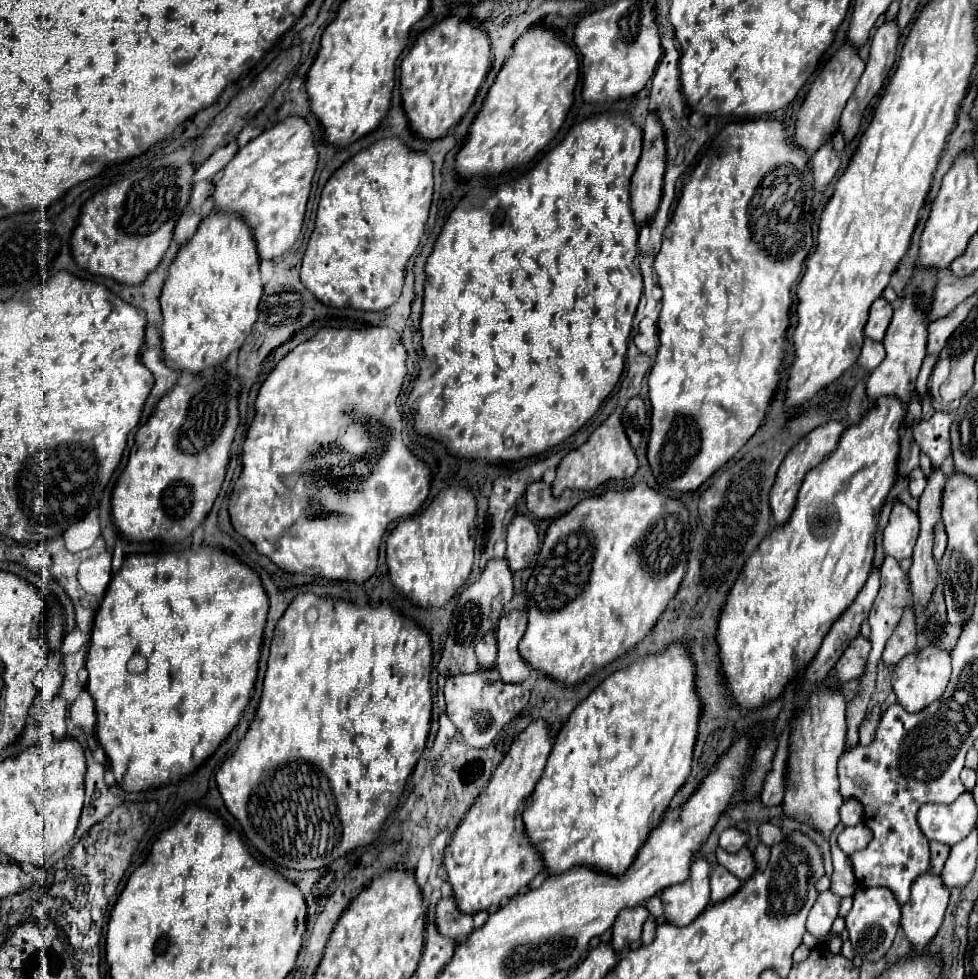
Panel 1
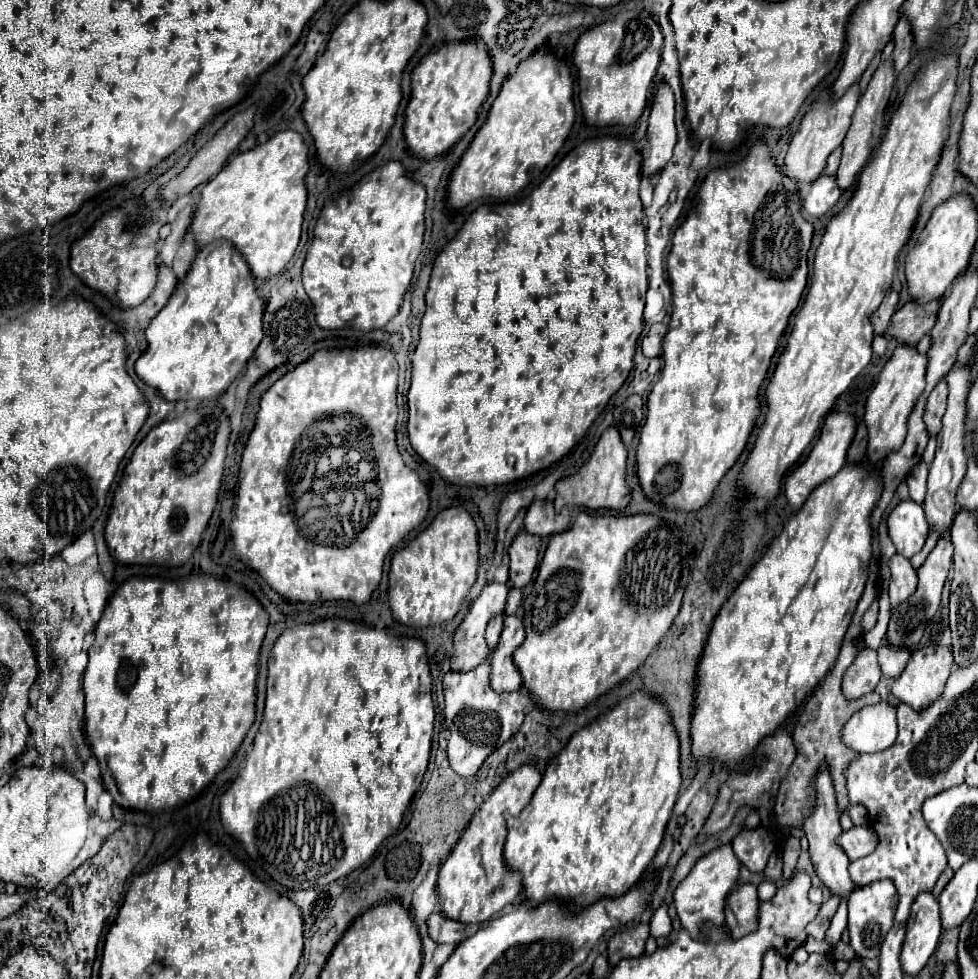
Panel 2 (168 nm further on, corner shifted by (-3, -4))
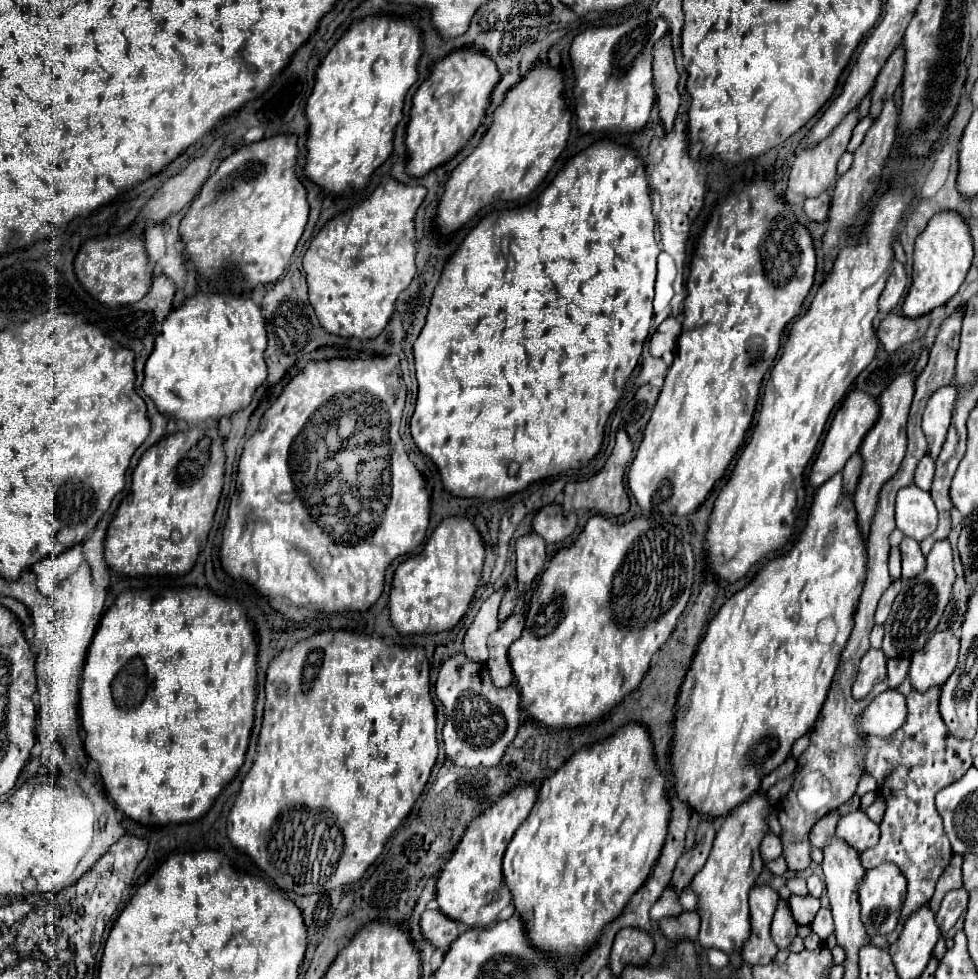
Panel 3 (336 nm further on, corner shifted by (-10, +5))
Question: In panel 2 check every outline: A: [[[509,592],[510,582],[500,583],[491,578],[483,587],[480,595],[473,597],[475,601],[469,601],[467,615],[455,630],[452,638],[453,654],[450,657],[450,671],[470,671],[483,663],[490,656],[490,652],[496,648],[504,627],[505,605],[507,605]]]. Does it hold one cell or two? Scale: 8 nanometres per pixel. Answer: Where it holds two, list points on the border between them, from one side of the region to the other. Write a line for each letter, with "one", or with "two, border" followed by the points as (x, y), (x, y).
A: two, border (503, 614), (493, 616), (486, 625), (484, 638), (486, 646), (490, 651)

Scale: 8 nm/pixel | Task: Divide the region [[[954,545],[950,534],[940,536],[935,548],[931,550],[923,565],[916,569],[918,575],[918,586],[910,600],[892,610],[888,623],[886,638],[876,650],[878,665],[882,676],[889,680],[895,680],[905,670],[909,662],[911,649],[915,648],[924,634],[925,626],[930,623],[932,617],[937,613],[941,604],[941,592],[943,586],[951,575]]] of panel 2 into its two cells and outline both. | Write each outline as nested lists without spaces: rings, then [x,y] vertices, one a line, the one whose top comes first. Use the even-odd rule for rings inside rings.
[[[950,534],[940,536],[935,548],[931,550],[923,565],[916,569],[918,575],[918,586],[910,600],[892,610],[888,623],[886,639],[891,645],[905,648],[915,648],[924,634],[925,626],[930,623],[932,617],[937,613],[941,604],[941,592],[943,586],[951,575],[954,545]]]
[[[886,638],[883,639],[876,652],[882,676],[889,680],[895,680],[896,677],[903,673],[911,655],[910,648],[891,645],[890,640]]]

